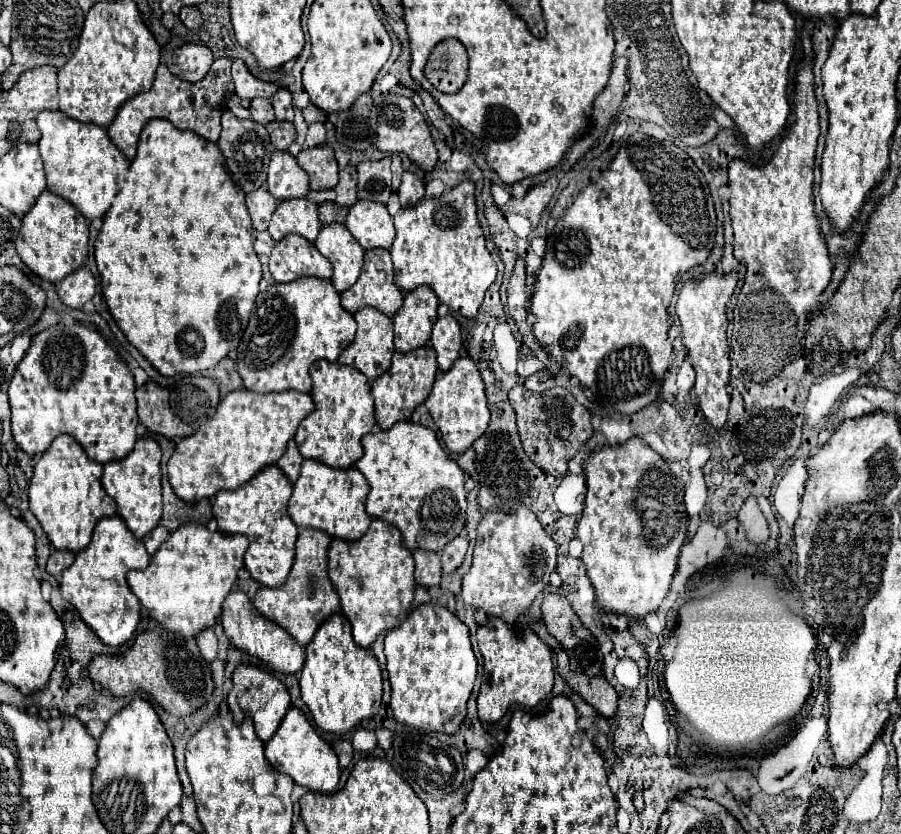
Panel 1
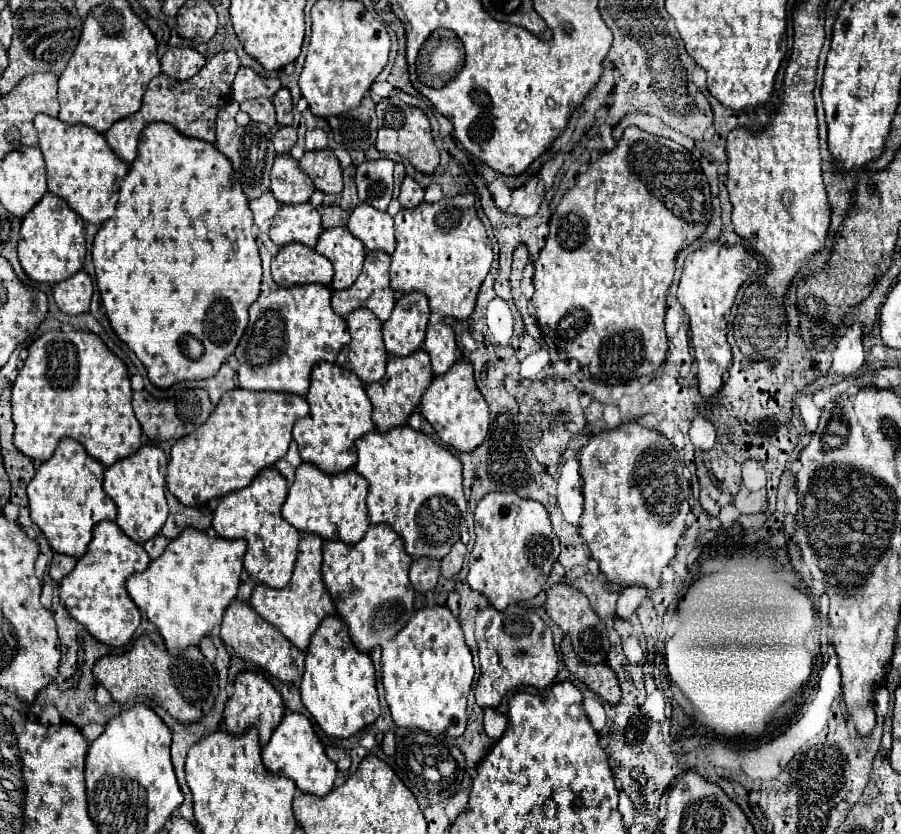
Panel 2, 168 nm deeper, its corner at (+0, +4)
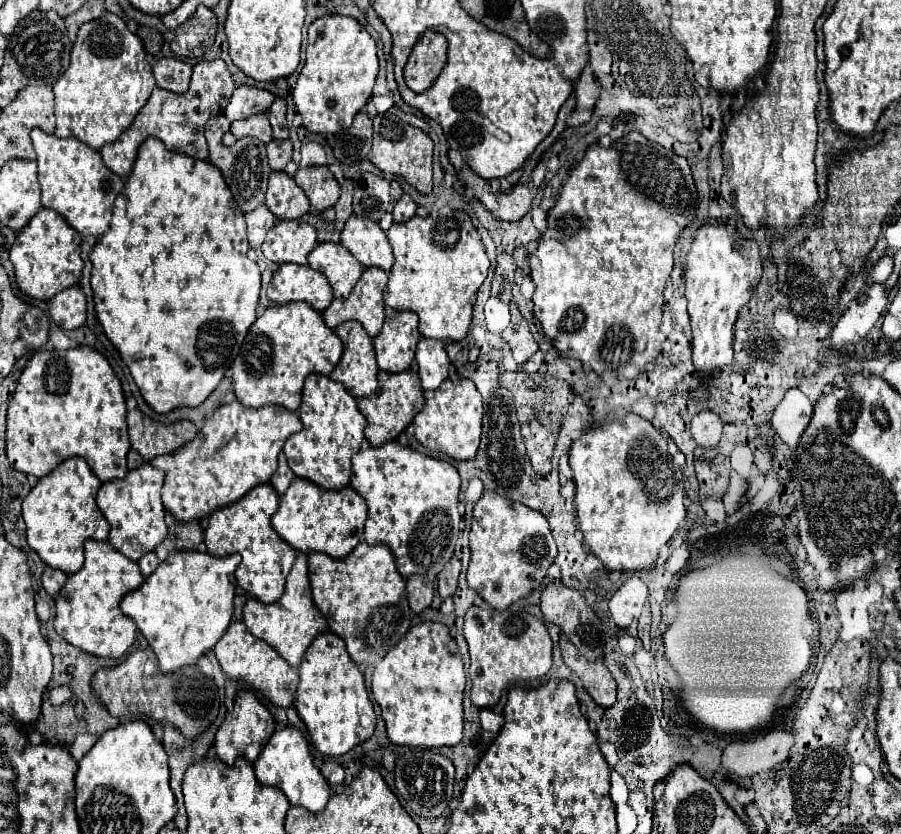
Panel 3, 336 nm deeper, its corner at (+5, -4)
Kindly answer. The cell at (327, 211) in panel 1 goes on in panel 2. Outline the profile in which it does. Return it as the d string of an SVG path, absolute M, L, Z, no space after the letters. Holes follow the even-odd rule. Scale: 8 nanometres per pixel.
M319 205L317 207L321 221L323 221L323 229L329 227L345 227L349 221L349 213L343 211L339 205Z

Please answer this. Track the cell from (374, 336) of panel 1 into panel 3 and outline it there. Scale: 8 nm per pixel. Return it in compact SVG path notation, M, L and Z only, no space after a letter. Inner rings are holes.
M344 321L334 331L344 343L344 355L328 377L342 383L356 399L374 395L378 391L378 367L372 339L358 321Z

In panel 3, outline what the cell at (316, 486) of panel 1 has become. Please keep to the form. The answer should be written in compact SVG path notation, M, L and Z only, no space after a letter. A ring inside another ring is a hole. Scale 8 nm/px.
M296 477L288 491L280 497L280 507L272 515L272 527L292 549L300 553L320 551L336 559L344 559L362 541L366 511L368 507L364 499L352 487L326 491L308 479Z

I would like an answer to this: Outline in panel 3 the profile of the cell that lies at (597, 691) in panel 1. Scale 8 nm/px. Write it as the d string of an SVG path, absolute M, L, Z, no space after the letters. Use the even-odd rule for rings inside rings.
M560 633L560 649L562 649L564 663L580 675L590 697L600 707L612 707L616 701L616 681L612 679L606 665L602 665L602 661L590 663L586 657L582 657L564 633Z

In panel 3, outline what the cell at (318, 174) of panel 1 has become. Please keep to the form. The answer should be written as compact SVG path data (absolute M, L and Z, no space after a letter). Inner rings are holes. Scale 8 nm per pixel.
M326 165L298 169L298 173L294 175L294 181L298 183L298 187L304 189L316 213L322 213L324 209L334 207L334 203L340 197L340 185Z

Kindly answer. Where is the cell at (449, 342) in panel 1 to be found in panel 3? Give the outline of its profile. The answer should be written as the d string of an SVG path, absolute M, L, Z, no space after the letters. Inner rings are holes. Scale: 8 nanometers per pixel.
M420 339L416 347L416 363L418 363L418 375L422 381L422 389L438 389L442 381L448 377L450 359L446 355L444 343L436 339Z

